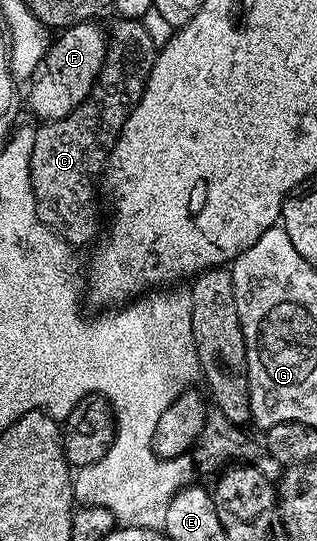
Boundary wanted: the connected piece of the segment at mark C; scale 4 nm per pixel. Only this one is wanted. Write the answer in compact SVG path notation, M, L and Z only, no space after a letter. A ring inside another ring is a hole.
M118 18L115 21L115 24L108 28L106 57L88 98L80 102L80 106L76 106L72 114L43 123L42 129L39 127L34 134L30 181L34 191L34 201L38 207L38 217L44 226L51 228L71 246L86 244L99 235L100 224L98 228L98 220L94 217L98 212L98 204L94 201L94 179L97 176L99 179L103 175L106 157L114 149L118 131L122 129L135 102L142 97L142 92L146 89L146 80L150 77L156 55L156 46L148 35L148 30L144 30L141 19Z

